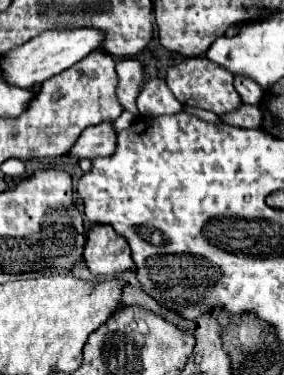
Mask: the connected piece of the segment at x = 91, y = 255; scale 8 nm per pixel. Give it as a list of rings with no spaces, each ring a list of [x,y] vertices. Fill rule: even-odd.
[[[95,224],[87,232],[87,244],[83,258],[93,276],[119,276],[133,268],[131,248],[123,236],[119,236],[111,224]]]

